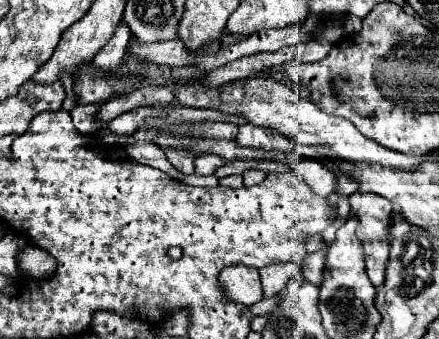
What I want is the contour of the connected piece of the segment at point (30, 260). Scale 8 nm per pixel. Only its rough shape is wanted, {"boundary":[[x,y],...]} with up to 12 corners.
{"boundary":[[34,245],[20,251],[18,263],[36,279],[52,277],[56,259]]}

